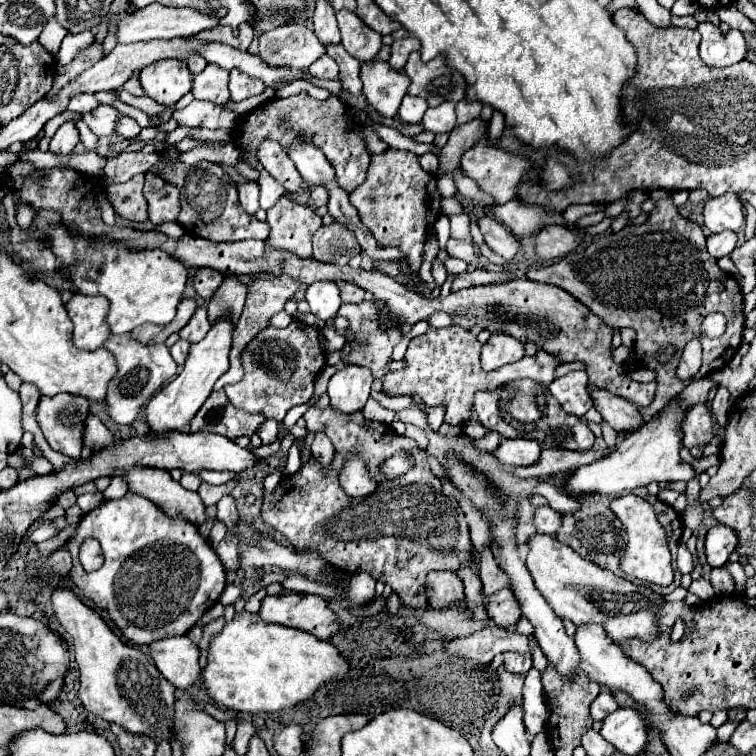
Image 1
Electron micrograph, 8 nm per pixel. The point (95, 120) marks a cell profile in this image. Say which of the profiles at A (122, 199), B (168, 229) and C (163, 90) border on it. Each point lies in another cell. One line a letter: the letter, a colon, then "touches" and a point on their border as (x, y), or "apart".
A: apart
B: apart
C: apart

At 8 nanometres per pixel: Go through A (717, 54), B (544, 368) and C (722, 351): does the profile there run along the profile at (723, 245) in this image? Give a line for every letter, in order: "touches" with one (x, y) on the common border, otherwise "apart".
A: apart
B: apart
C: touches (707, 250)

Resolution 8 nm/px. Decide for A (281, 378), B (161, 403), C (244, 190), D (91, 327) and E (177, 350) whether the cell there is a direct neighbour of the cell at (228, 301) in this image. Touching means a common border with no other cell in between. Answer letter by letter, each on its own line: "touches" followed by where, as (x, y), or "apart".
A: apart
B: touches (224, 319)
C: apart
D: apart
E: apart

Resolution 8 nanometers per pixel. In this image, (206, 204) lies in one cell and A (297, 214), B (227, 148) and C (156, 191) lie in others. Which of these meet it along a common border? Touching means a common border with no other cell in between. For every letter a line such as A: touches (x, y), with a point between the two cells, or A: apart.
A: touches (268, 229)
B: touches (198, 162)
C: touches (175, 186)

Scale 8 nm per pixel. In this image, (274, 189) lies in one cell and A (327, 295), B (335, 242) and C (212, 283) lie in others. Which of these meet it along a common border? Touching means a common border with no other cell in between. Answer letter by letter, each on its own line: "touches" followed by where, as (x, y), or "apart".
A: apart
B: apart
C: apart

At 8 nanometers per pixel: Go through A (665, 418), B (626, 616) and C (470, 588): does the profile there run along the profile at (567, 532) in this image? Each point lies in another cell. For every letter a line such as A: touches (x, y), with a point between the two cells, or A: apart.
A: touches (596, 494)
B: touches (586, 558)
C: apart

